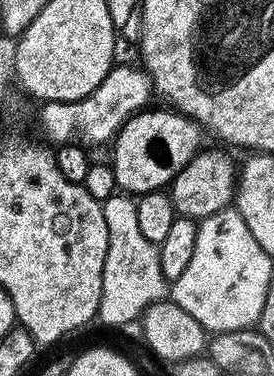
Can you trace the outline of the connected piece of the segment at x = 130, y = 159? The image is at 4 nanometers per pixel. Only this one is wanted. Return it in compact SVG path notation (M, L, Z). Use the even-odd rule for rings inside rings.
M150 107L132 119L128 119L128 123L124 123L124 127L112 142L112 148L114 148L114 181L122 188L119 190L123 194L141 195L165 190L180 170L203 148L202 137L204 138L204 133L199 126L180 113L162 109Z

